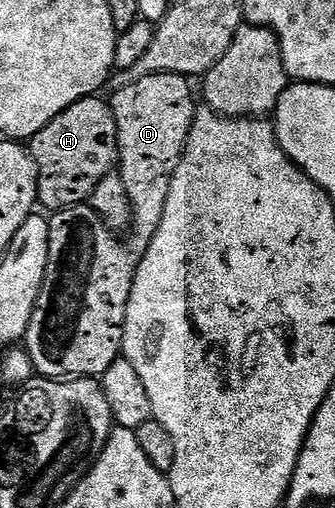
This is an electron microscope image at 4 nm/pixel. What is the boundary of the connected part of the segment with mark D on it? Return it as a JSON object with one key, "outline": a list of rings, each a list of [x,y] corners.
{"outline":[[[151,74],[145,78],[138,78],[132,81],[128,86],[115,91],[110,98],[110,105],[113,114],[116,115],[116,127],[118,128],[119,140],[119,162],[118,173],[123,176],[123,182],[126,184],[127,195],[130,196],[132,210],[132,224],[129,226],[127,240],[119,242],[117,231],[108,227],[107,222],[103,218],[99,218],[92,211],[91,205],[71,206],[68,210],[57,210],[51,215],[48,227],[50,228],[50,260],[46,268],[46,280],[42,284],[42,292],[38,296],[38,304],[34,308],[34,316],[30,316],[30,324],[28,331],[24,337],[22,346],[28,352],[28,359],[32,361],[32,369],[41,378],[55,378],[57,380],[67,380],[70,378],[96,378],[102,376],[106,372],[106,368],[110,368],[110,364],[114,364],[116,359],[121,357],[124,349],[124,321],[126,320],[126,308],[130,300],[130,292],[132,291],[132,281],[136,275],[136,268],[139,266],[145,251],[152,243],[154,235],[157,234],[158,224],[162,222],[162,216],[165,214],[166,196],[169,195],[169,186],[172,183],[173,172],[180,163],[180,158],[184,152],[185,144],[188,142],[189,130],[192,127],[195,113],[198,109],[198,103],[192,99],[191,82],[182,74]]]}

